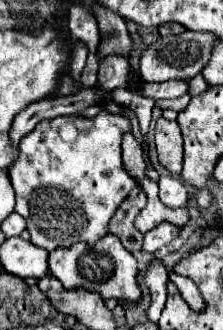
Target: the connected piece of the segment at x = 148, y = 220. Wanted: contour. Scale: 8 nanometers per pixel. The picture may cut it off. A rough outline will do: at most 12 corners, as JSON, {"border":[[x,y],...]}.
{"border":[[145,176],[139,184],[147,206],[133,222],[147,232],[161,222],[187,224],[187,208],[167,208],[157,196],[157,182]]}

